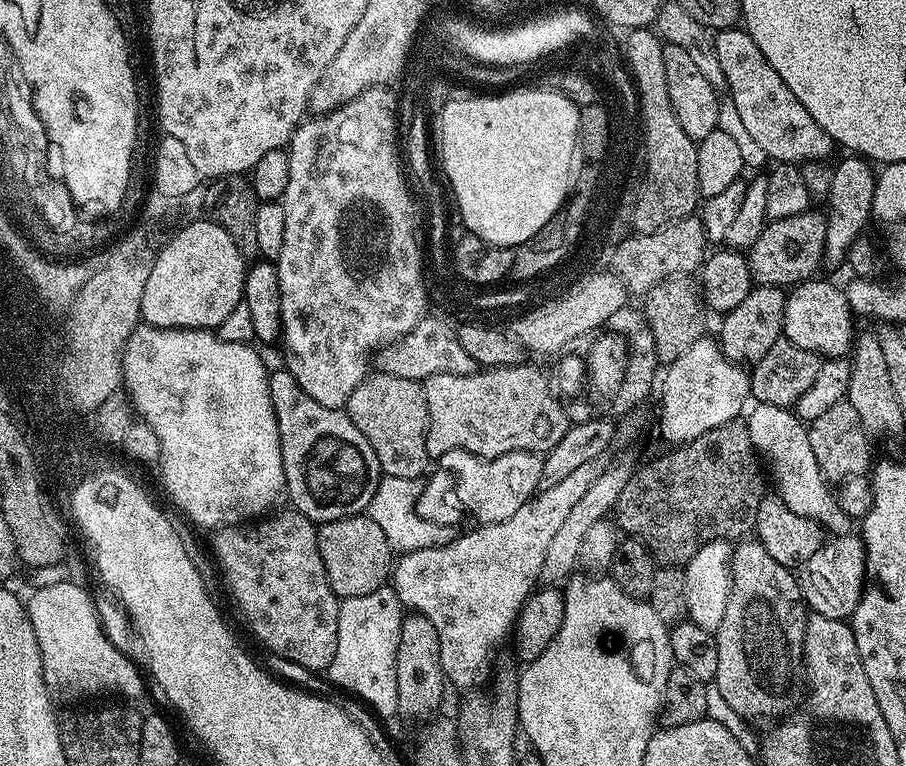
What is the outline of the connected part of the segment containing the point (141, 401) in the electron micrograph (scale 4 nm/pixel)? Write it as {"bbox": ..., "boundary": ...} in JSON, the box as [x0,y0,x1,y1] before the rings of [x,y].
{"bbox":[123,327,286,530],"boundary":[[[141,327],[140,356],[135,356],[131,350],[123,354],[123,387],[130,393],[131,407],[138,413],[139,419],[147,424],[150,431],[157,436],[160,447],[160,459],[158,469],[164,479],[164,488],[168,496],[197,524],[200,528],[212,528],[211,530],[232,530],[235,524],[244,524],[247,520],[256,520],[264,516],[276,503],[286,496],[286,474],[282,462],[282,446],[278,434],[278,422],[274,414],[274,408],[270,402],[270,390],[268,389],[269,369],[264,368],[258,353],[248,344],[230,344],[221,340],[219,335],[212,330],[199,330],[180,328],[175,330],[161,330]]]}

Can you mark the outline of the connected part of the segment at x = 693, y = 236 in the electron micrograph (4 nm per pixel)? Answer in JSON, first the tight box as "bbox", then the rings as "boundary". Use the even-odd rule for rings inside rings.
{"bbox":[616,218,706,294],"boundary":[[[689,218],[670,224],[667,228],[659,228],[645,236],[631,236],[618,246],[616,256],[619,272],[623,275],[630,290],[636,294],[647,294],[658,282],[673,278],[684,278],[701,267],[706,259],[706,237],[704,226],[699,219]]]}

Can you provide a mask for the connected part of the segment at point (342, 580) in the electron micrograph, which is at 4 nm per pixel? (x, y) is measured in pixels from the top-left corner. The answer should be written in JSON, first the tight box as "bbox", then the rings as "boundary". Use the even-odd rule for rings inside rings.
{"bbox":[316,514,394,598],"boundary":[[[366,514],[347,516],[341,520],[331,520],[325,524],[320,524],[316,529],[316,541],[324,569],[328,575],[328,581],[337,597],[347,598],[349,596],[361,596],[362,594],[374,594],[378,589],[389,583],[390,573],[394,567],[394,551],[388,544],[382,528],[370,516]]]}

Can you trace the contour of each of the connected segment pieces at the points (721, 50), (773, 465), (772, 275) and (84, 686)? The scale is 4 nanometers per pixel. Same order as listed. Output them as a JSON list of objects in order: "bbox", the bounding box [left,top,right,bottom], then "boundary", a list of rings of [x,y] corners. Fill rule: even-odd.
[{"bbox":[712,26,834,165],"boundary":[[[737,26],[731,30],[720,30],[715,33],[712,41],[718,54],[718,62],[722,66],[722,74],[726,74],[727,91],[732,92],[730,102],[738,110],[738,118],[742,118],[750,138],[766,150],[773,161],[799,165],[806,160],[828,160],[831,157],[834,142],[810,118],[806,106],[794,98],[794,94],[778,78],[774,66],[766,62],[762,50],[750,38],[743,27]]]},{"bbox":[746,404,850,533],"boundary":[[[756,404],[753,409],[746,417],[750,442],[762,457],[770,476],[772,471],[772,476],[776,479],[775,491],[782,498],[782,502],[786,502],[786,506],[790,506],[790,510],[794,510],[796,514],[818,522],[829,533],[847,533],[850,518],[840,509],[837,497],[828,493],[829,485],[814,458],[814,450],[810,450],[805,421],[792,408]]]},{"bbox":[747,210,828,286],"boundary":[[[809,210],[781,220],[773,220],[762,230],[758,242],[754,242],[752,248],[747,249],[748,265],[752,271],[752,279],[760,286],[795,286],[804,281],[813,279],[816,272],[824,264],[824,251],[826,250],[826,232],[828,222],[823,215],[820,216],[815,210]]]},{"bbox":[26,582,144,700],"boundary":[[[69,582],[67,584],[60,584],[54,586],[46,586],[45,588],[37,588],[31,593],[32,601],[27,601],[26,607],[28,610],[28,617],[34,626],[34,634],[38,638],[38,646],[40,647],[40,657],[42,658],[42,670],[44,671],[44,684],[48,687],[49,693],[60,696],[100,696],[103,692],[109,692],[112,696],[125,696],[128,700],[136,700],[144,692],[144,680],[140,677],[140,672],[119,652],[118,649],[112,645],[110,637],[104,633],[104,628],[100,625],[100,616],[96,613],[96,604],[88,597],[88,592],[84,588],[79,588],[76,582]]]}]

